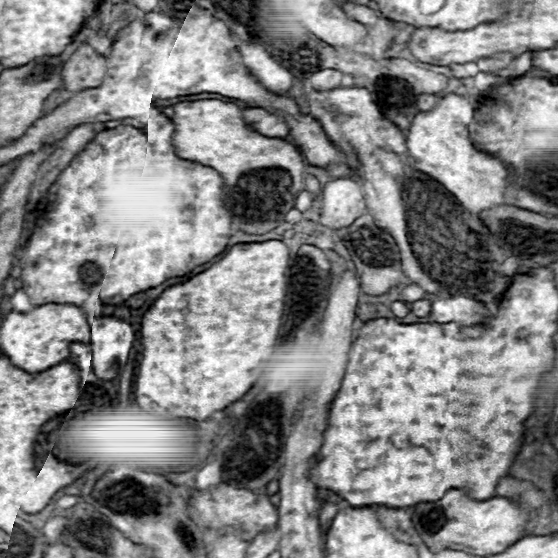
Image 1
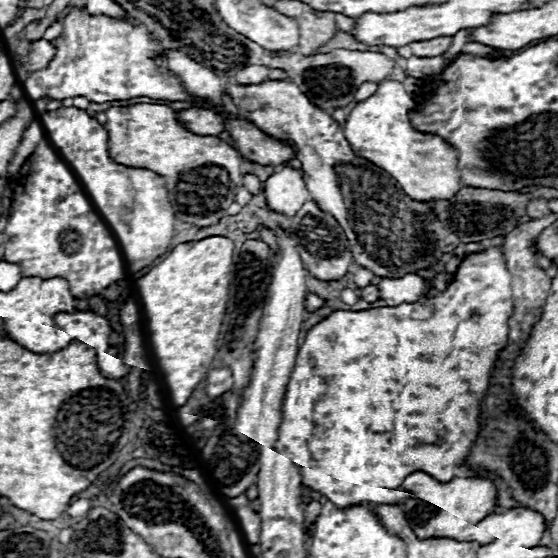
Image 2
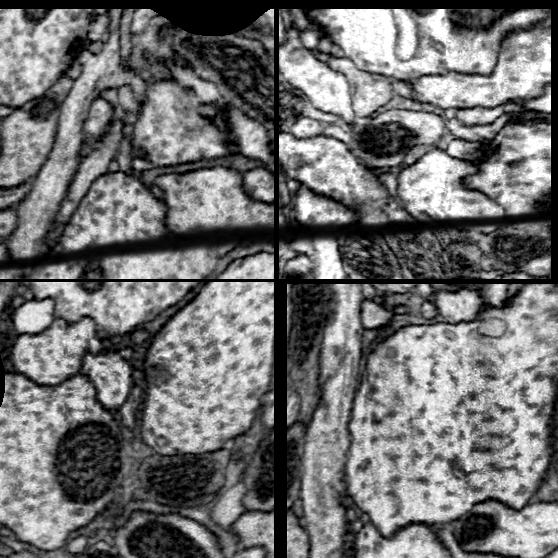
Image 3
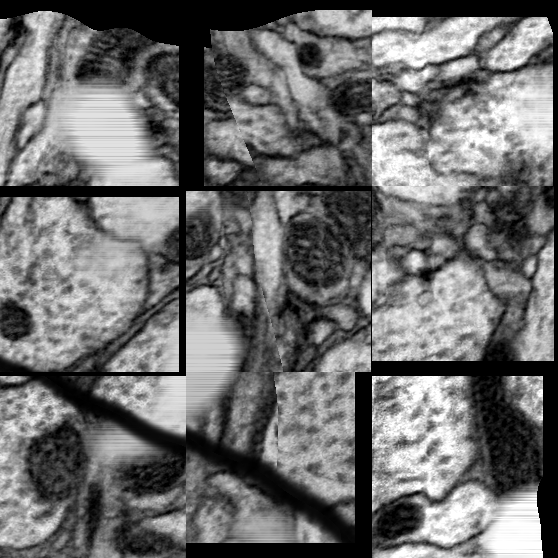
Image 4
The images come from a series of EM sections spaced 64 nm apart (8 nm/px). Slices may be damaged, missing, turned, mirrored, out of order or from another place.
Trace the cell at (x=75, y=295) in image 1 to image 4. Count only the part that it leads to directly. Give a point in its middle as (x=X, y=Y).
(x=50, y=293)

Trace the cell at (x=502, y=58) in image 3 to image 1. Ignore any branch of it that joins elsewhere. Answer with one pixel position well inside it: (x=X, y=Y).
(x=542, y=16)

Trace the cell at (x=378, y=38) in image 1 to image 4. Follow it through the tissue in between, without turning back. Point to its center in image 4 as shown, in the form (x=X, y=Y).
(x=323, y=58)

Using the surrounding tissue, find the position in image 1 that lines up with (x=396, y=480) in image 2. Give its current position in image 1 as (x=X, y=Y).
(x=438, y=494)

